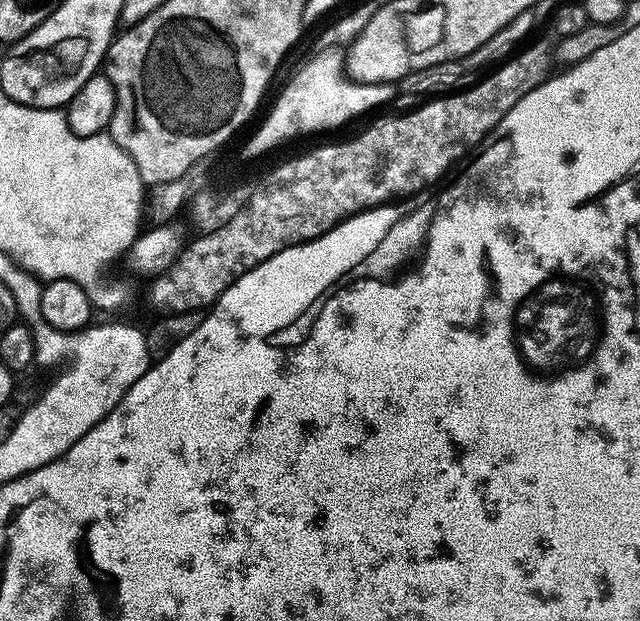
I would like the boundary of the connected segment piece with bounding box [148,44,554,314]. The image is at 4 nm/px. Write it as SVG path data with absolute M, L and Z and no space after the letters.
M532 44L525 52L514 55L509 55L503 63L493 67L493 72L485 80L478 81L465 92L440 96L405 116L388 116L385 120L370 125L365 132L358 133L353 140L344 140L341 144L324 144L313 152L304 152L301 156L278 165L269 174L268 181L251 193L242 210L238 210L230 222L213 233L197 235L193 244L185 243L181 247L180 257L151 281L149 302L160 314L207 310L238 277L266 262L266 258L274 258L274 254L290 246L318 238L329 232L335 224L341 224L343 220L349 220L351 216L357 216L368 208L379 208L381 204L415 197L415 192L430 187L439 176L447 174L451 164L459 165L481 141L491 137L502 118L506 118L508 111L520 99L553 75L552 56L546 45Z

